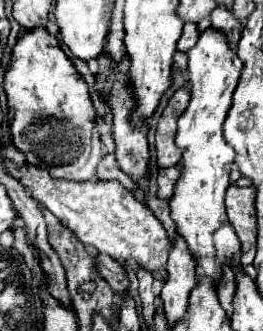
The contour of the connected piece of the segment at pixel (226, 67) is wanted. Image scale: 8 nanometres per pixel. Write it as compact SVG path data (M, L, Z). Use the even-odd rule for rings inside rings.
M207 28L187 54L191 102L179 118L179 130L175 138L177 146L183 148L183 170L169 204L177 232L185 238L189 250L197 256L197 278L209 276L219 282L221 266L239 264L237 256L241 250L233 226L225 214L225 192L229 188L229 172L235 162L235 152L223 140L223 122L231 108L243 62L229 46L225 34L217 28Z

